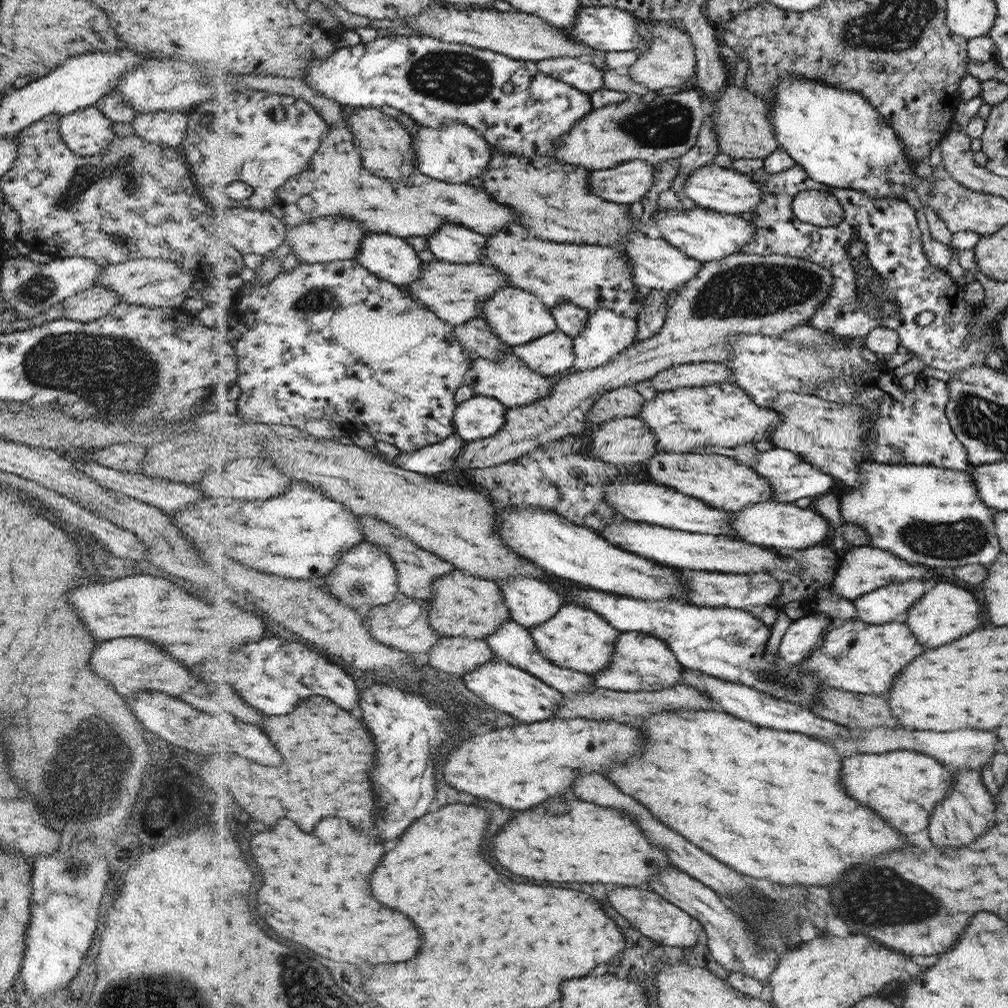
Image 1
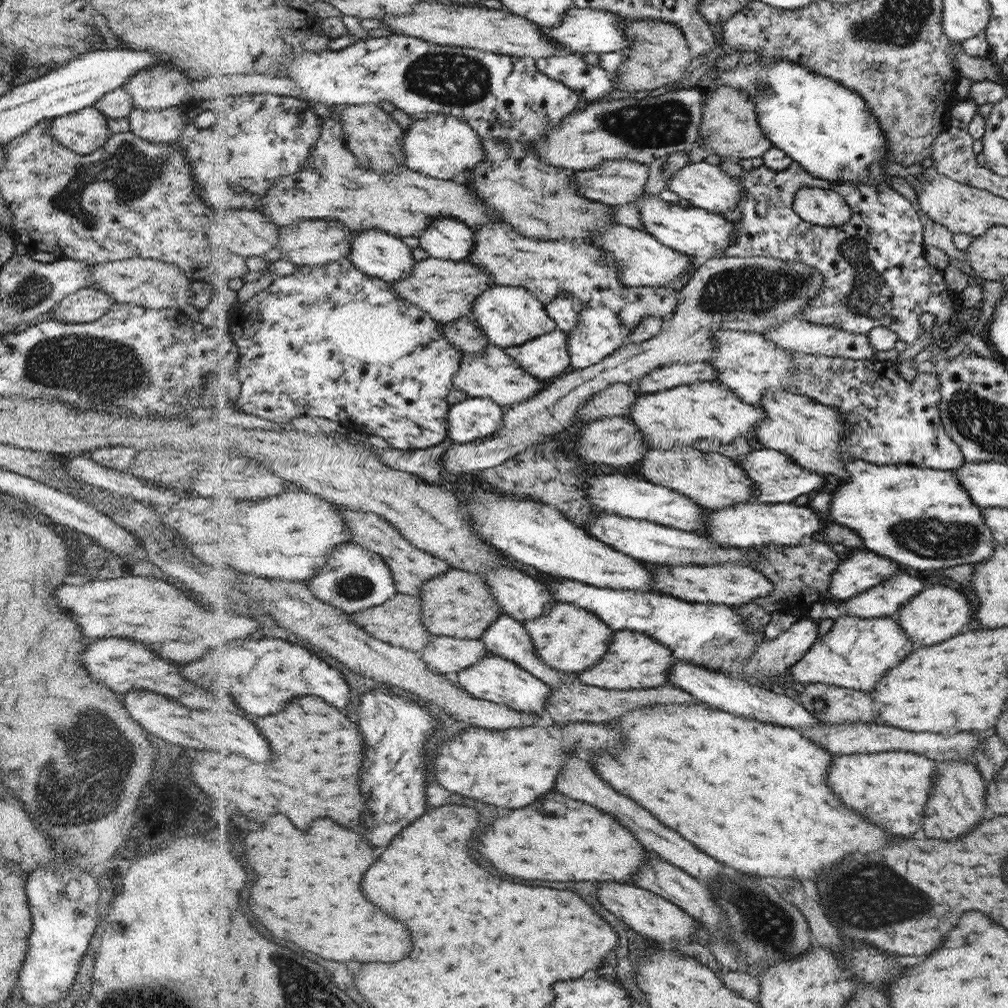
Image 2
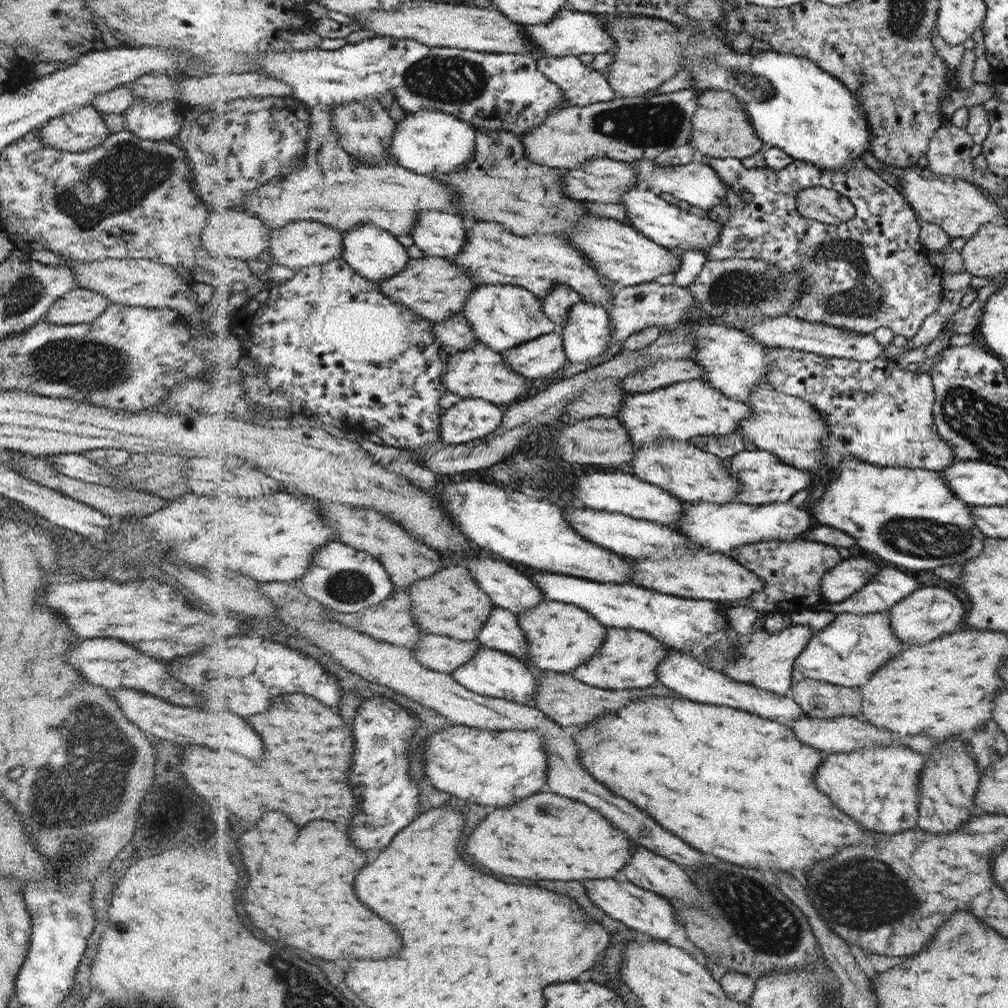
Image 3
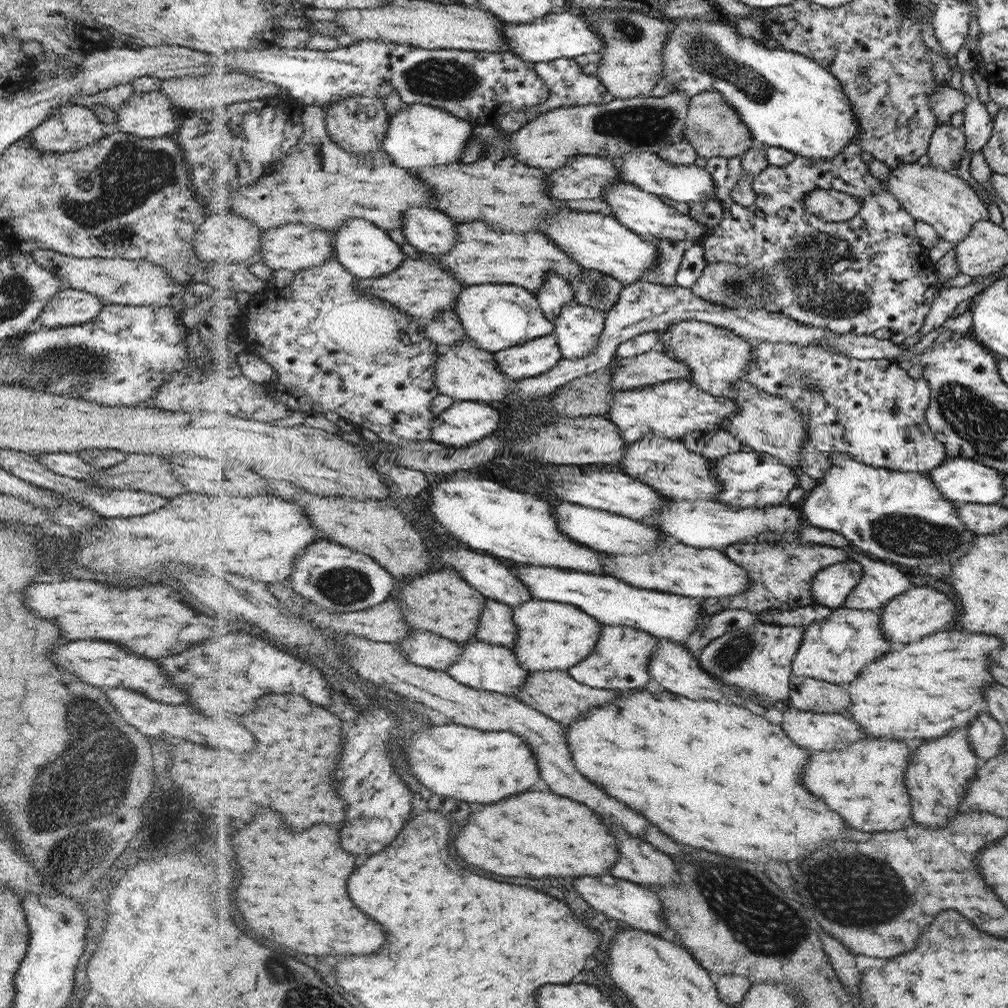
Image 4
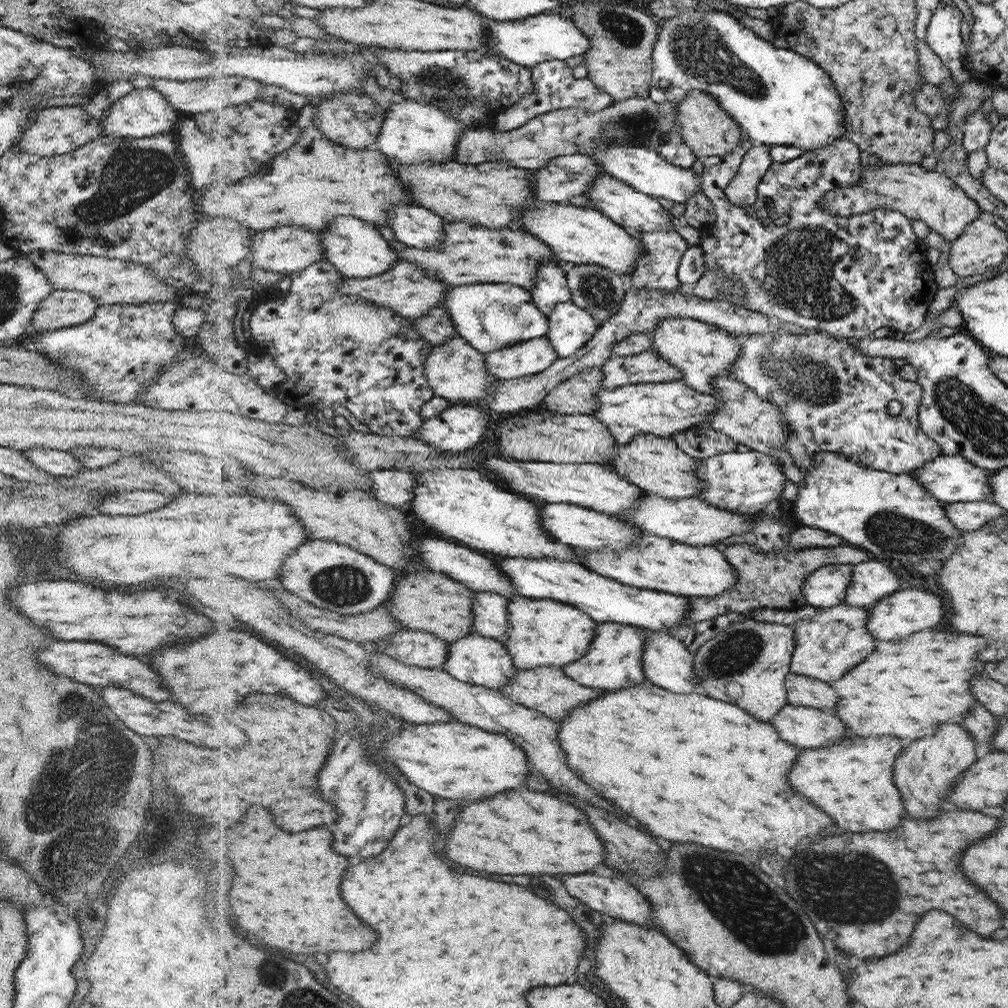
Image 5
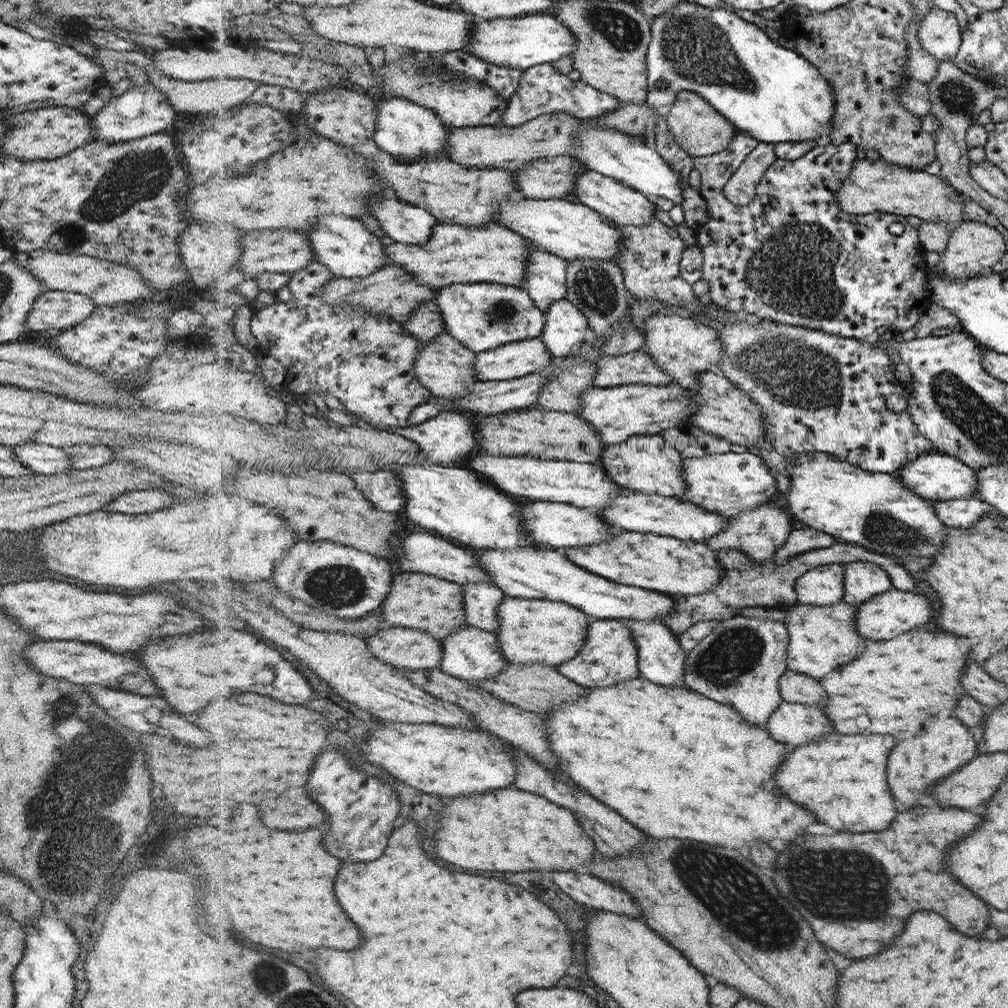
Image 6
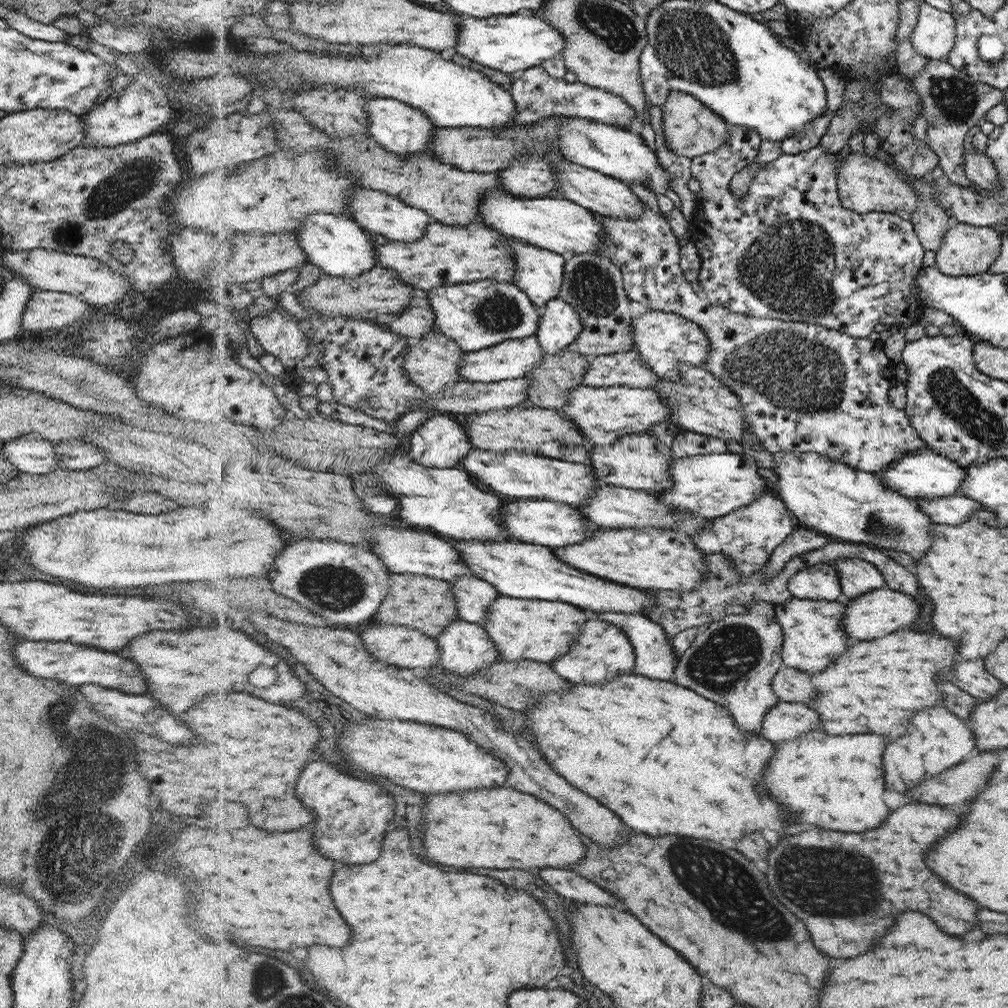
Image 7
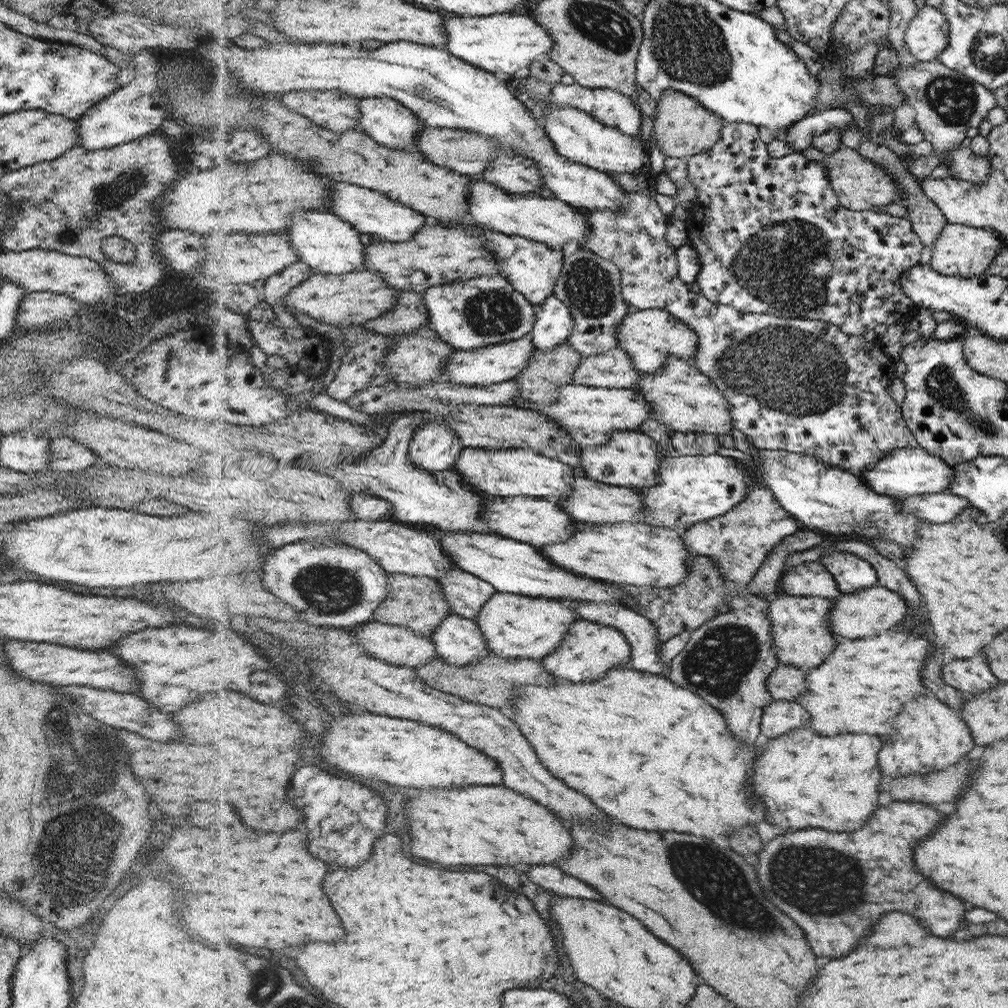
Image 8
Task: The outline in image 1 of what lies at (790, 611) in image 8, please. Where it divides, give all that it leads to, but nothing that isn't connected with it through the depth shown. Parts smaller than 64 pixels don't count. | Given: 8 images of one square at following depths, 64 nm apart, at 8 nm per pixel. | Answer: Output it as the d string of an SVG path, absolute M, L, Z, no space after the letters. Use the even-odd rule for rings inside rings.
M857 618L854 621L836 622L835 626L828 630L827 636L822 638L819 646L803 660L801 667L807 675L816 677L828 687L848 690L856 694L888 694L894 676L920 654L922 654L922 646L919 640L909 626L900 619L887 624L872 624Z

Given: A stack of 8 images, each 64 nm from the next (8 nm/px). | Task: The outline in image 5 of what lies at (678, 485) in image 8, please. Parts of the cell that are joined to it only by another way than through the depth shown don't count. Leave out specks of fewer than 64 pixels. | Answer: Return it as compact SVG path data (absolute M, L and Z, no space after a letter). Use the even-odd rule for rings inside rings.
M733 451L699 460L697 473L705 482L702 493L697 497L715 507L743 515L761 512L772 500L780 498L787 480L776 459L757 451Z

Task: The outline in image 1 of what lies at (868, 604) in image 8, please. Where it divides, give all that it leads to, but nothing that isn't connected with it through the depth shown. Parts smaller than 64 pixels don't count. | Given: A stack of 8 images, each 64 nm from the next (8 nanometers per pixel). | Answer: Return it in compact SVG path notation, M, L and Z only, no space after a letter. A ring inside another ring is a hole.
M942 580L929 586L927 593L923 594L901 621L909 626L917 639L920 638L919 642L924 642L926 648L938 648L974 632L976 626L982 628L982 610L980 604L976 604L976 598L968 590L960 588L954 582L947 583Z

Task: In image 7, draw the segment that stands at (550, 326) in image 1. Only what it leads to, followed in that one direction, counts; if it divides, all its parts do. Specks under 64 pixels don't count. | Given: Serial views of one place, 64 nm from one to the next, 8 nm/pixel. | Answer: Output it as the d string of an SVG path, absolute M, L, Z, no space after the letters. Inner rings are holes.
M478 280L434 288L427 295L438 315L438 329L456 339L465 352L487 349L504 341L534 337L539 330L540 309L513 282Z

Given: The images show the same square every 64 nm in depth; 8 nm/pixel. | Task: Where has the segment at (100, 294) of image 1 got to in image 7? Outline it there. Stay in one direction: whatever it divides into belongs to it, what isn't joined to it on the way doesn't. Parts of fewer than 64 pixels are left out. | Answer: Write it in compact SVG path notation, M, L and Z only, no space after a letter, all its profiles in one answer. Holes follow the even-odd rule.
M34 290L27 309L24 311L22 328L32 330L53 330L70 326L74 321L85 318L88 303L76 295L49 290Z

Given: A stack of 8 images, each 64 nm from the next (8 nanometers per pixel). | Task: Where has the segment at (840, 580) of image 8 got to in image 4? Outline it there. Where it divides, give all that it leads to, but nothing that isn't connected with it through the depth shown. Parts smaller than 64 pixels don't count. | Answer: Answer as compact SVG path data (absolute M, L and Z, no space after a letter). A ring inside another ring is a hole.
M862 556L857 560L863 564L861 582L844 601L846 608L880 612L885 604L914 586L906 575L888 562Z

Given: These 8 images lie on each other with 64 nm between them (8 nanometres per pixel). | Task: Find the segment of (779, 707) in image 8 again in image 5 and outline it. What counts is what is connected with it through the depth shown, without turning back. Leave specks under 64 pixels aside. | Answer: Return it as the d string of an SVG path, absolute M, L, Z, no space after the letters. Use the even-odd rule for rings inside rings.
M784 705L772 719L772 724L779 732L781 738L792 743L795 747L802 748L822 748L822 746L832 746L841 738L852 736L844 726L844 721L827 710L818 710L816 707Z

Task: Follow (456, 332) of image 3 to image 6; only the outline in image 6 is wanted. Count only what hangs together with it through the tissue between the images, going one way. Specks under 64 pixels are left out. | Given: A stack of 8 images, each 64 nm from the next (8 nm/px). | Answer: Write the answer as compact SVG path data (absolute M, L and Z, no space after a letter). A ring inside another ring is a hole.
M432 300L421 304L412 316L404 317L403 325L425 344L434 342L441 334L448 332L442 307Z

